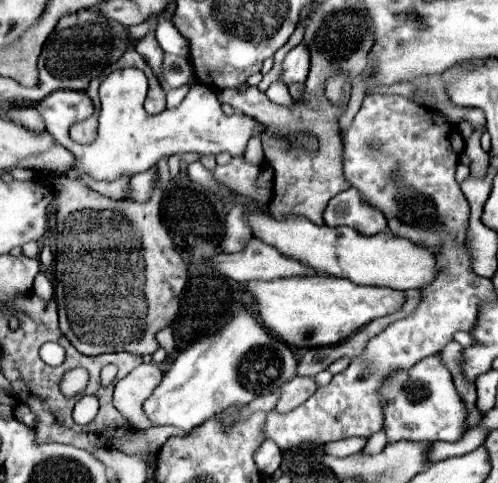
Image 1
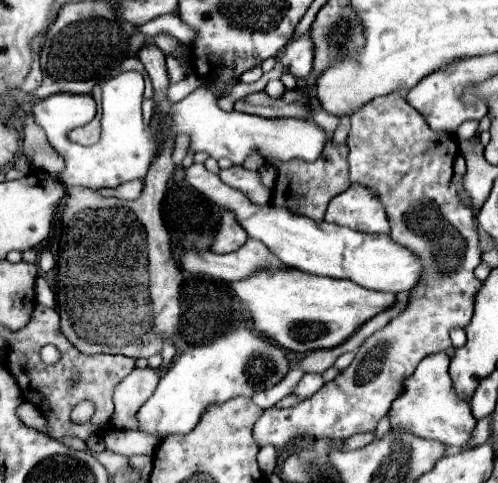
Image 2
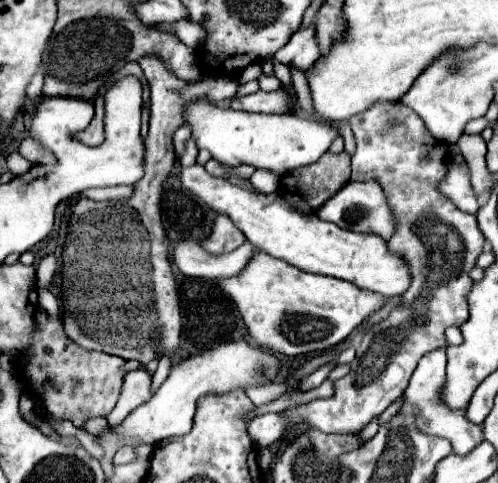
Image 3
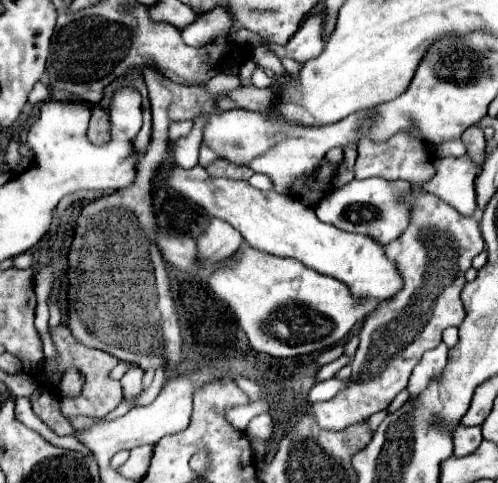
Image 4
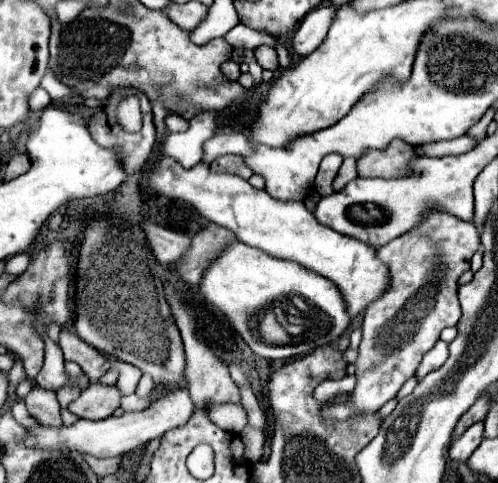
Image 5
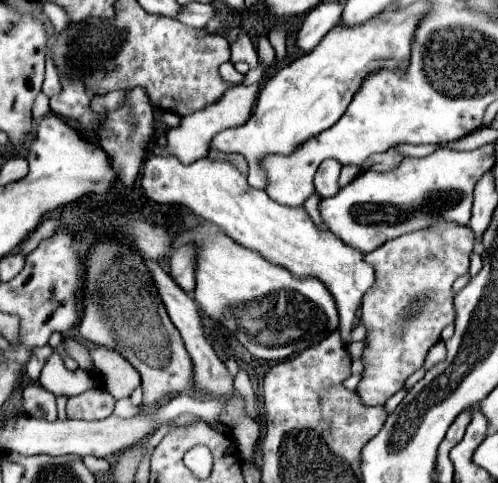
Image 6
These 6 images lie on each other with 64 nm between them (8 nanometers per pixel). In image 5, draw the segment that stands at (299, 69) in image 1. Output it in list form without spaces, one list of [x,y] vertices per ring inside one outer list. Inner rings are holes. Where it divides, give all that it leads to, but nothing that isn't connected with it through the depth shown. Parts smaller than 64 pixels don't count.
[[[318,6],[314,8],[312,12],[308,12],[308,16],[304,16],[300,28],[296,30],[294,34],[294,50],[300,54],[300,56],[308,56],[310,52],[314,52],[320,42],[324,40],[324,36],[328,34],[328,28],[332,24],[336,16],[336,8],[334,6]],[[238,23],[224,38],[233,49],[248,48],[254,50],[263,44],[268,44],[273,48],[276,45],[276,39],[274,37],[255,31],[242,23]]]

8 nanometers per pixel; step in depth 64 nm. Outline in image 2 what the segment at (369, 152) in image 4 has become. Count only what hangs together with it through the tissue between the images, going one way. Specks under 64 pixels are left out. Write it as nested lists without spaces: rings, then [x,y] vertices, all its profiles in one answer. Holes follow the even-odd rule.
[[[388,94],[380,96],[376,100],[370,100],[364,108],[352,114],[352,128],[350,128],[350,180],[358,182],[362,186],[370,186],[378,192],[388,220],[392,234],[390,238],[408,248],[412,254],[416,254],[422,262],[422,276],[416,282],[416,286],[410,290],[408,306],[392,318],[382,330],[374,332],[364,340],[364,344],[358,348],[354,362],[342,370],[332,382],[324,384],[314,396],[306,398],[294,408],[278,410],[268,408],[264,414],[256,420],[252,434],[256,444],[262,446],[286,446],[296,436],[326,436],[326,438],[350,438],[358,432],[374,430],[378,420],[388,414],[392,402],[402,392],[404,380],[412,376],[418,362],[434,352],[446,352],[450,348],[450,336],[448,332],[452,328],[464,328],[474,312],[474,294],[482,286],[482,282],[474,276],[474,268],[480,264],[480,230],[476,226],[474,212],[460,204],[458,196],[450,190],[452,180],[452,164],[458,154],[456,136],[452,134],[438,134],[428,128],[426,120],[404,100],[400,94]]]

